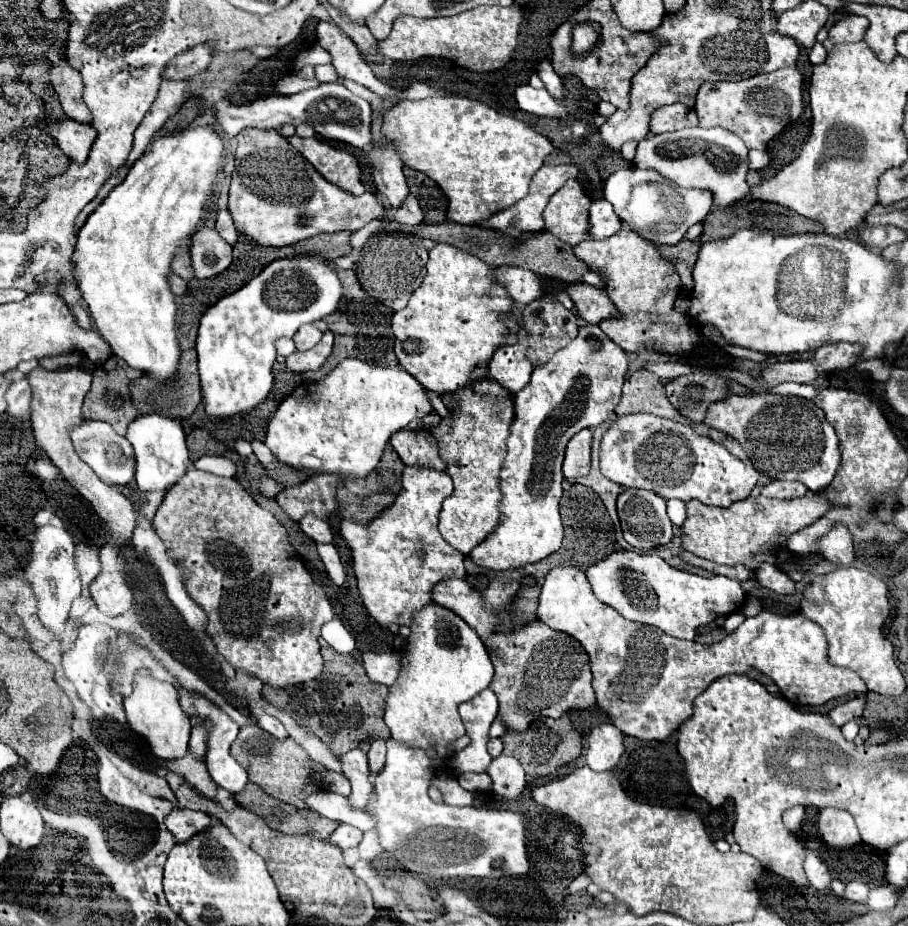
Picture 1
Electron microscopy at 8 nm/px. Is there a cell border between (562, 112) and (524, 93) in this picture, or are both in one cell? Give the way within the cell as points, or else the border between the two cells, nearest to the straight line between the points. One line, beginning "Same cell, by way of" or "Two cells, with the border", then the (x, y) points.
Same cell, by way of (546, 110)

